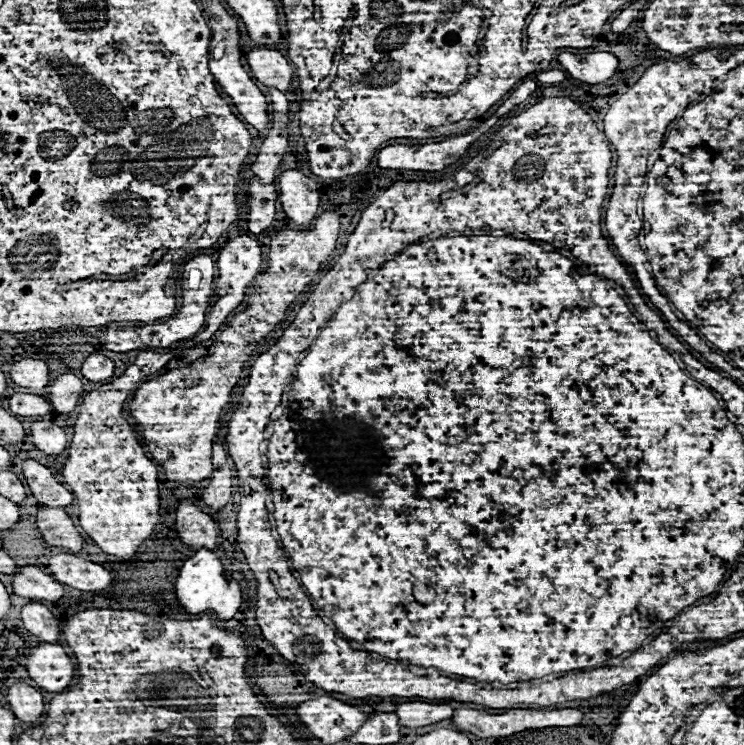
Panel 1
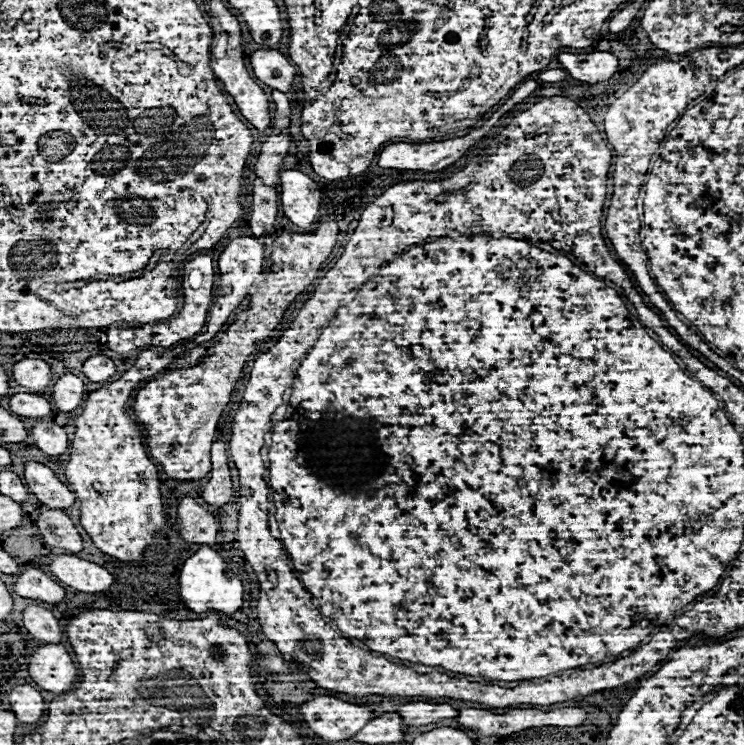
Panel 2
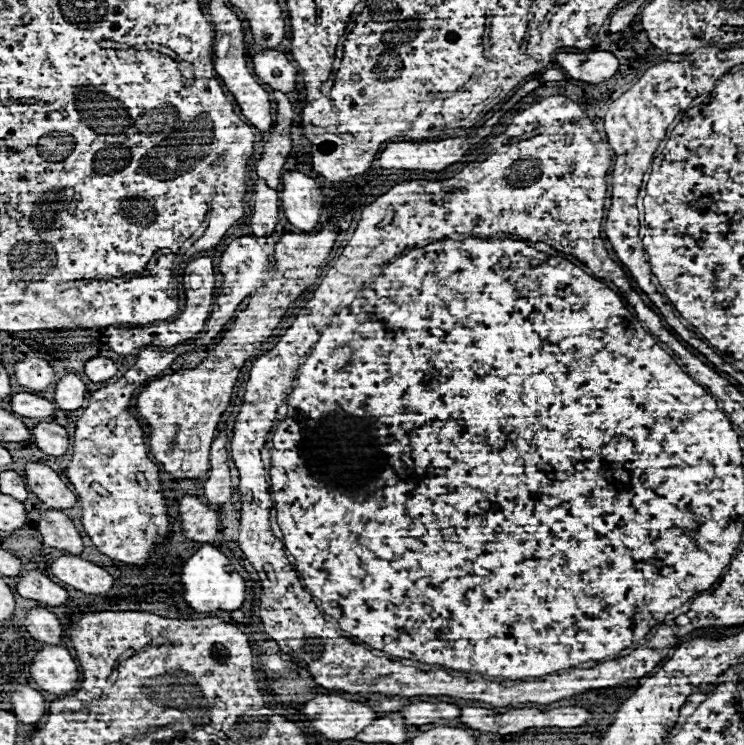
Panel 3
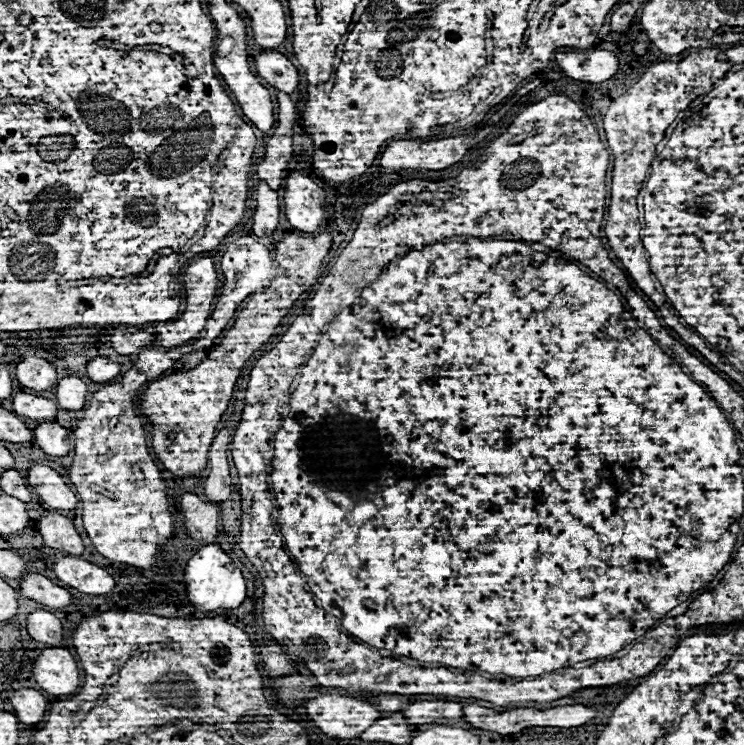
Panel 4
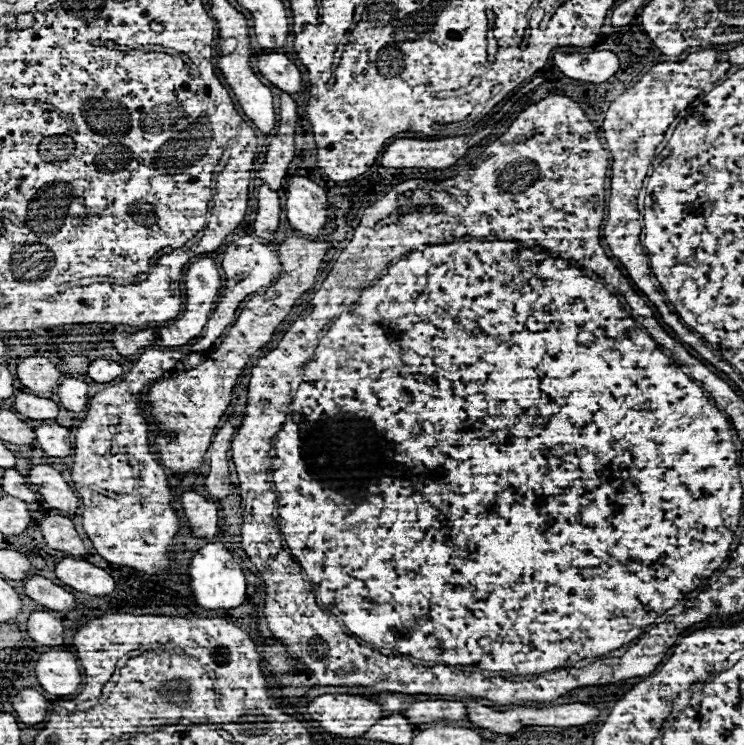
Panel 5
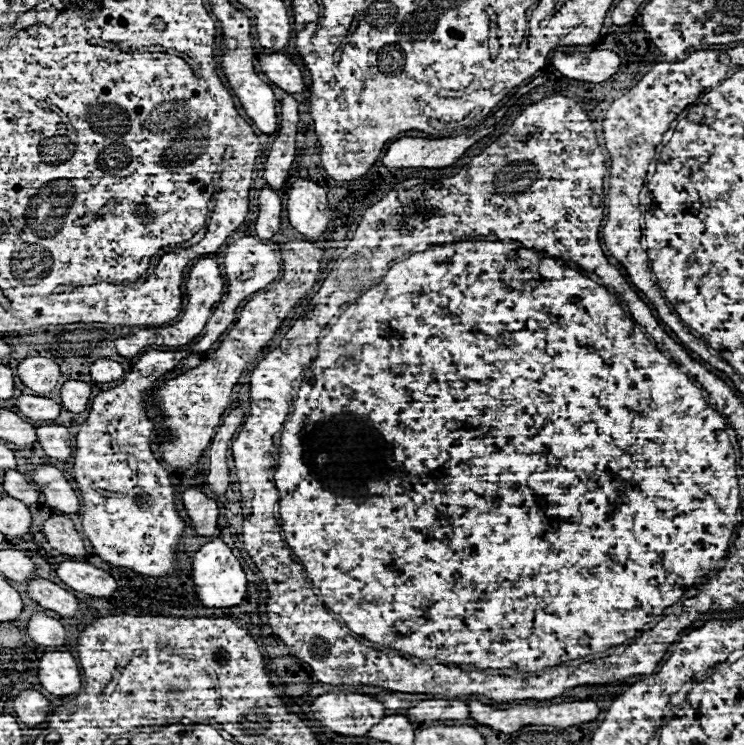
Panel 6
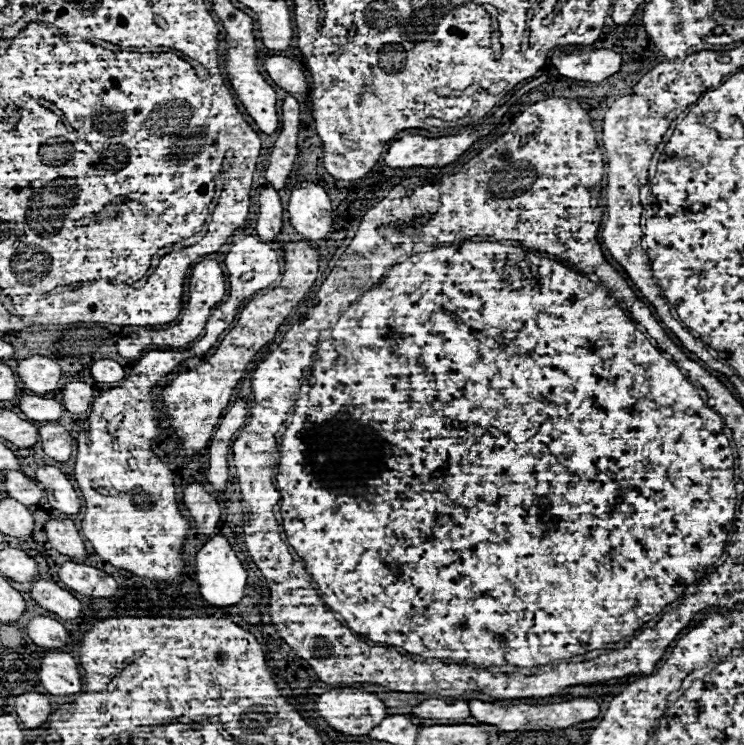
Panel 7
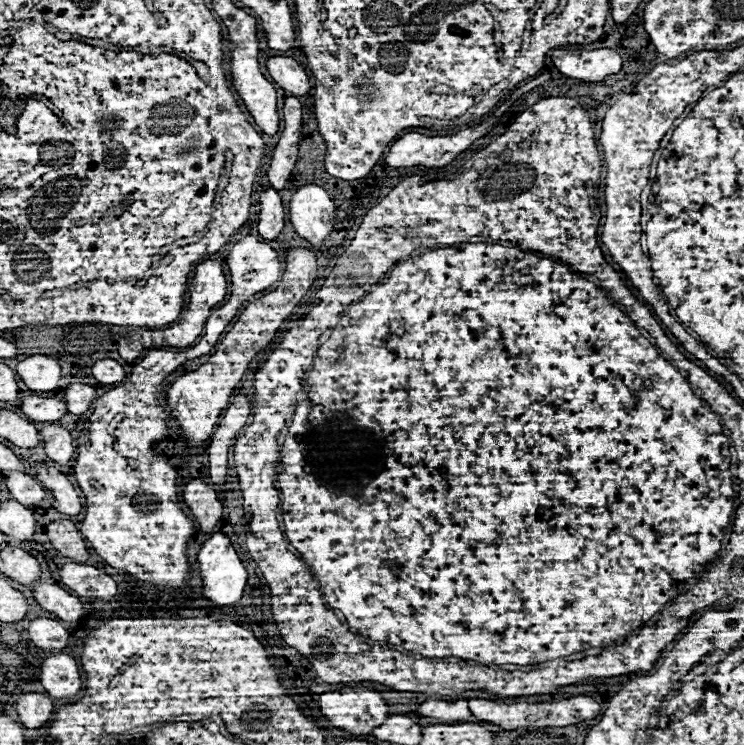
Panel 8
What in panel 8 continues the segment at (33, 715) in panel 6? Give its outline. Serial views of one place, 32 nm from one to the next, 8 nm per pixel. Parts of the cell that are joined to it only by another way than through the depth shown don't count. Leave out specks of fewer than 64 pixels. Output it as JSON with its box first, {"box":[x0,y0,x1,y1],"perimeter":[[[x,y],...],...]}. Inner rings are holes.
{"box":[16,692,54,728],"perimeter":[[[30,692],[30,694],[22,694],[18,698],[16,712],[20,716],[20,722],[26,728],[42,728],[50,720],[50,716],[54,712],[54,704],[48,696]]]}

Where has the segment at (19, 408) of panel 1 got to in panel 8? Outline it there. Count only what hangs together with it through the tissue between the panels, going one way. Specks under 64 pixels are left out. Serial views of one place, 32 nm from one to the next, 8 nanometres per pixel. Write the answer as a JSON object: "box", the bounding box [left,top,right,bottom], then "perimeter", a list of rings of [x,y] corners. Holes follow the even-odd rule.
{"box":[20,396,66,422],"perimeter":[[[26,396],[20,404],[22,412],[36,422],[58,422],[66,412],[66,404],[58,398],[42,398],[42,396]]]}

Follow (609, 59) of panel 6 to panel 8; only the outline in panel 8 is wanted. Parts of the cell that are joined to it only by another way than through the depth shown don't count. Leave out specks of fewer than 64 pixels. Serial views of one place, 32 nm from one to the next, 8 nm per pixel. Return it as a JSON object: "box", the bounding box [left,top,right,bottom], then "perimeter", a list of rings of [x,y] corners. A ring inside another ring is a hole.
{"box":[552,48,622,82],"perimeter":[[[610,48],[598,50],[554,50],[552,64],[560,74],[584,82],[602,82],[606,76],[620,72],[622,58]]]}

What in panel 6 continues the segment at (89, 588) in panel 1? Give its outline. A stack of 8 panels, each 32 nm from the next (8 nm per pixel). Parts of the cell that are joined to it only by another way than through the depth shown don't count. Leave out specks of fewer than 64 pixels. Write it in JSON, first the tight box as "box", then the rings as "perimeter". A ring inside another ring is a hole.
{"box":[56,558,116,598],"perimeter":[[[70,558],[70,560],[60,562],[56,574],[72,590],[78,590],[88,596],[106,598],[116,590],[116,582],[108,572],[104,572],[88,562],[82,562],[82,560]]]}

